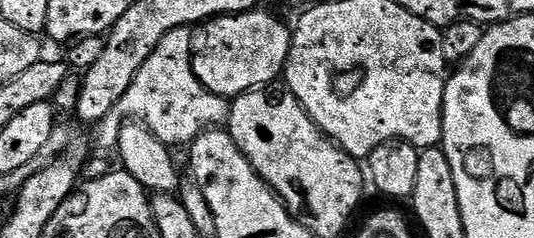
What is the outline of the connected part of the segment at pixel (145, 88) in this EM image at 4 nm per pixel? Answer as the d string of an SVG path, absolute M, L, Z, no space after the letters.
M183 26L182 28L171 29L158 42L154 52L150 54L146 62L142 64L138 72L135 73L134 80L130 82L130 87L126 88L126 93L119 98L118 102L110 108L110 112L93 125L94 140L102 148L115 149L120 129L126 121L134 119L142 122L154 136L162 143L166 143L169 148L177 148L180 144L190 144L194 138L206 129L221 127L228 118L230 109L229 101L220 98L217 94L211 93L204 85L197 83L193 76L192 64L192 44L194 41L193 29Z

